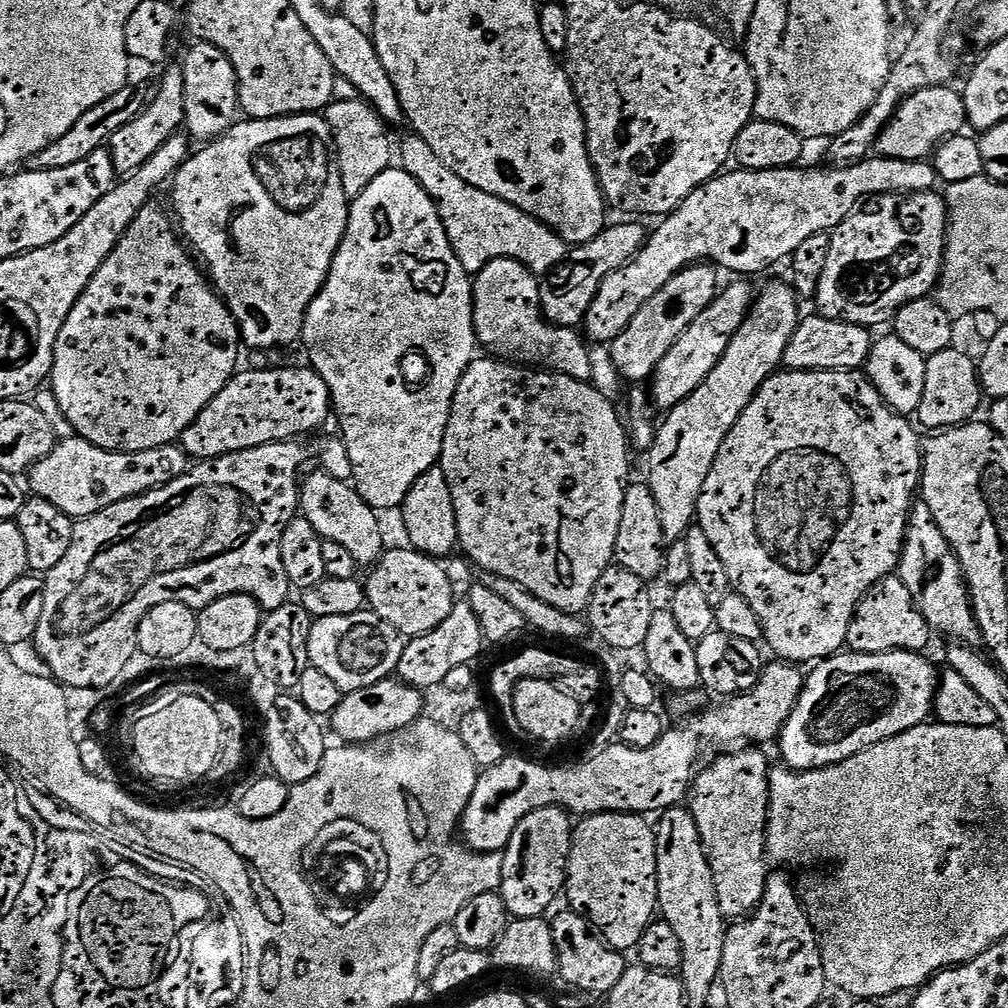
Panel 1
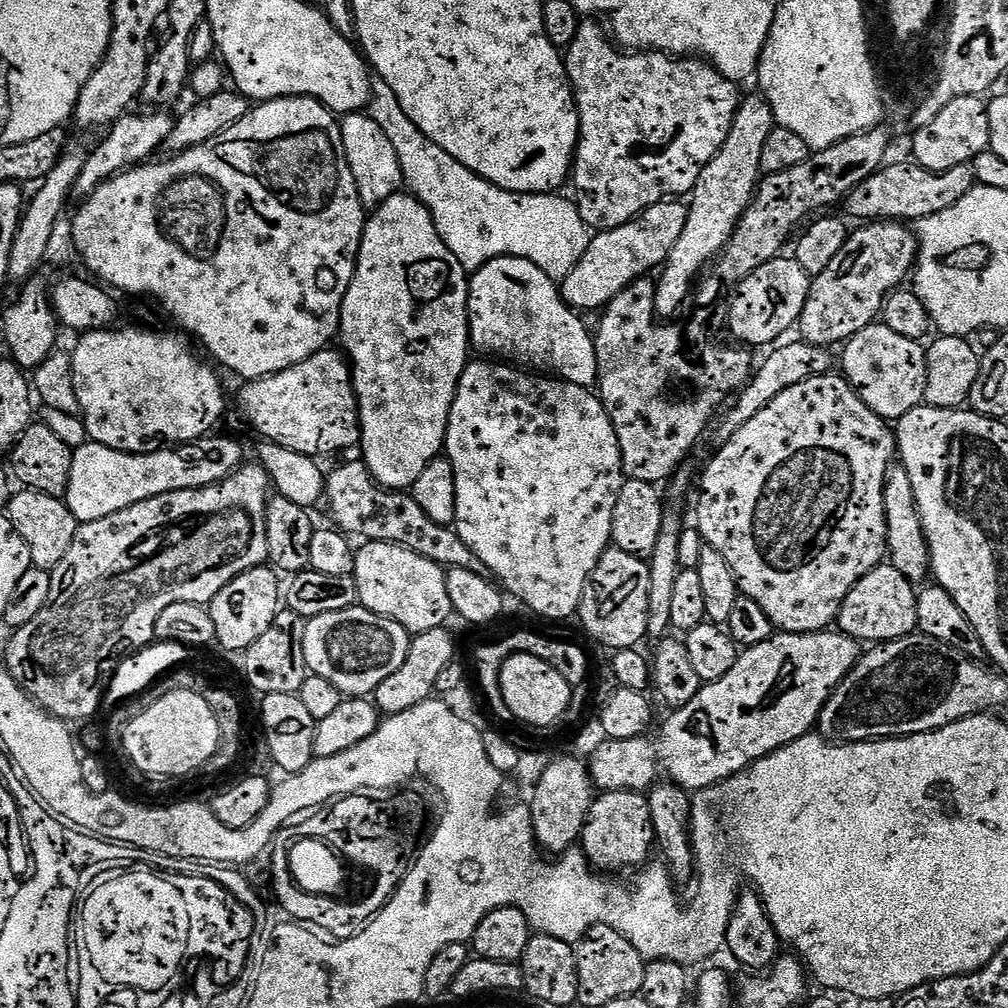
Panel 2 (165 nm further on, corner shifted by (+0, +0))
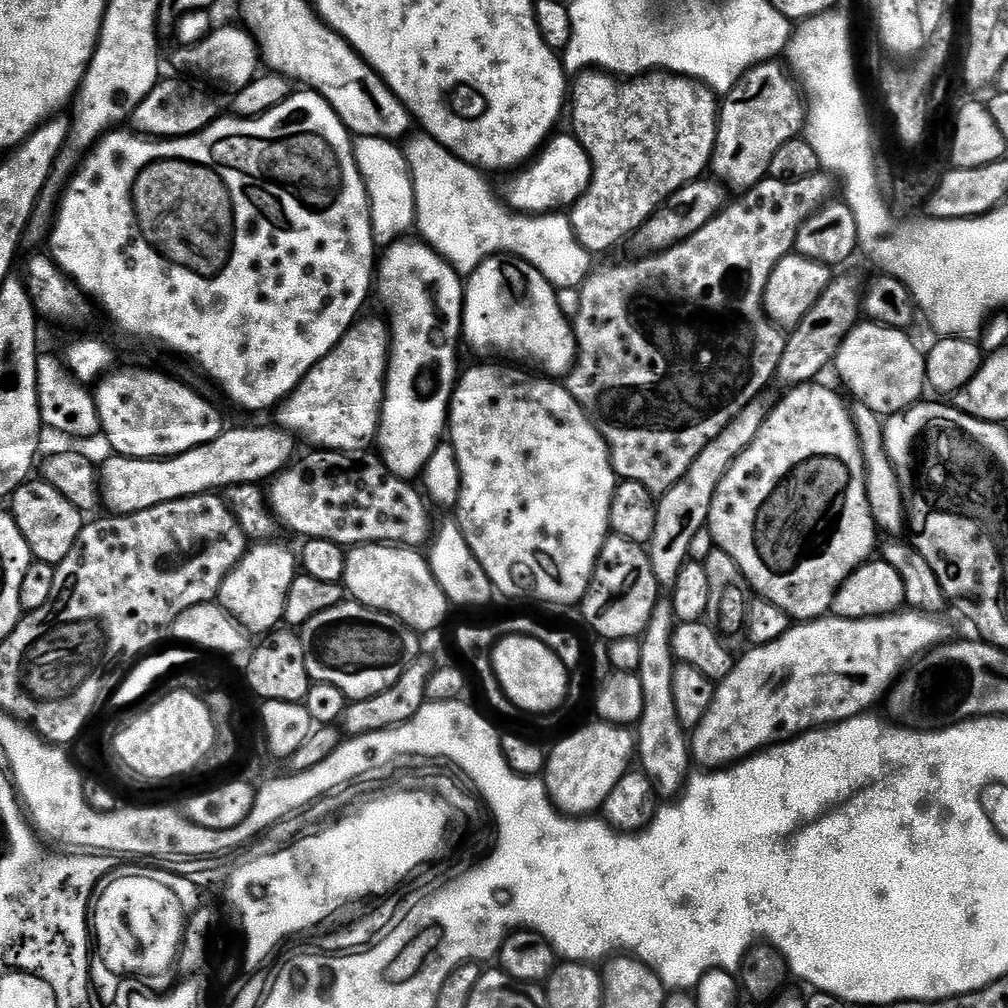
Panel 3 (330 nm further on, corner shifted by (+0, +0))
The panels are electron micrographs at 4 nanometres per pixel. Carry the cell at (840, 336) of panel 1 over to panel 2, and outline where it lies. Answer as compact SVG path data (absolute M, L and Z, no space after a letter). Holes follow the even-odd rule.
M796 338L793 344L783 344L773 347L769 351L773 352L761 364L759 361L758 367L752 373L752 379L740 389L738 395L731 401L730 407L719 417L718 423L710 432L713 445L719 446L730 442L730 438L738 434L738 430L742 430L742 426L746 426L746 422L750 422L754 414L766 410L766 406L770 406L770 402L774 402L774 398L782 394L782 390L790 390L790 386L798 382L806 382L815 376L826 376L833 371L831 351L828 348L807 344L802 338Z

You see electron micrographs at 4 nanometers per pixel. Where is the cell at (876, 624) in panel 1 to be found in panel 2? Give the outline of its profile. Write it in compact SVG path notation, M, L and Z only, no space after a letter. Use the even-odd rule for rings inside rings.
M881 562L870 574L866 574L846 594L838 617L839 631L851 636L857 642L869 640L869 645L879 646L890 640L900 640L917 631L918 610L916 609L917 589L894 566Z

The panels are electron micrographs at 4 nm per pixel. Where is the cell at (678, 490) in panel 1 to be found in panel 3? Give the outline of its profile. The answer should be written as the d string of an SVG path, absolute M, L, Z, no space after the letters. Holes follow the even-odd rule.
M671 599L657 600L648 629L643 636L639 637L642 659L638 662L636 671L636 675L642 682L642 718L638 725L638 764L652 779L657 793L664 798L675 797L687 784L694 768L690 736L678 718L678 709L674 707L674 670L678 661L672 652L672 631L677 623Z

